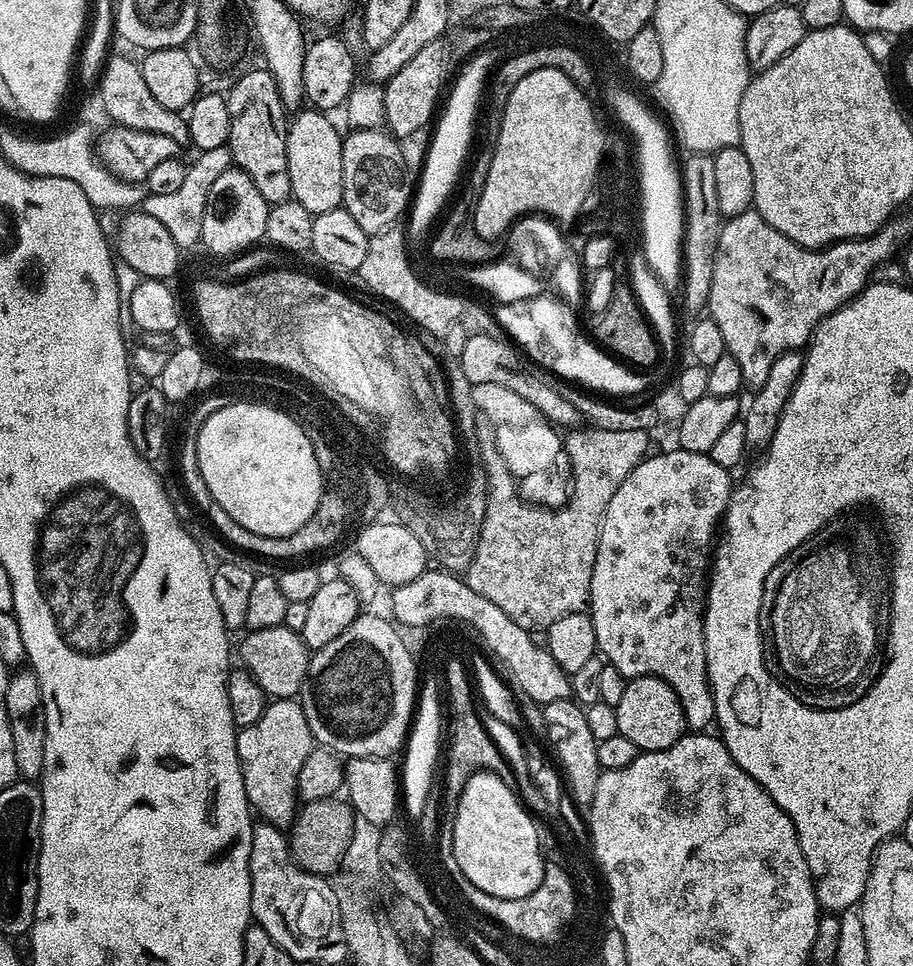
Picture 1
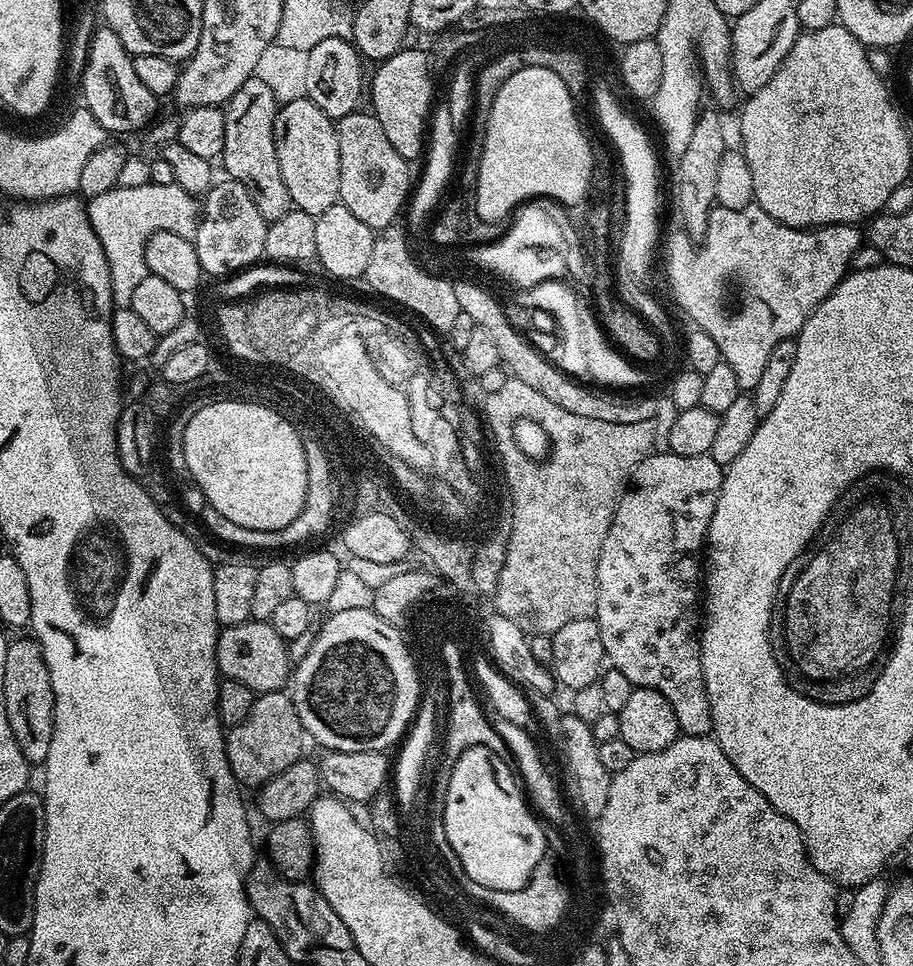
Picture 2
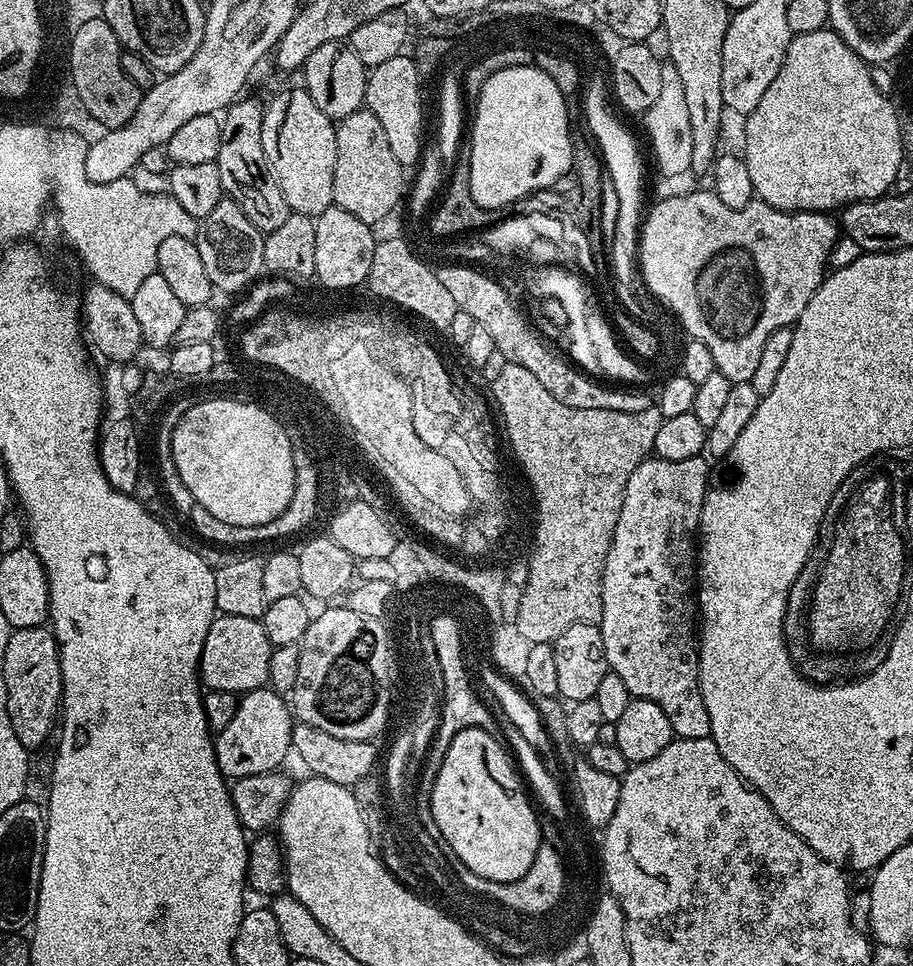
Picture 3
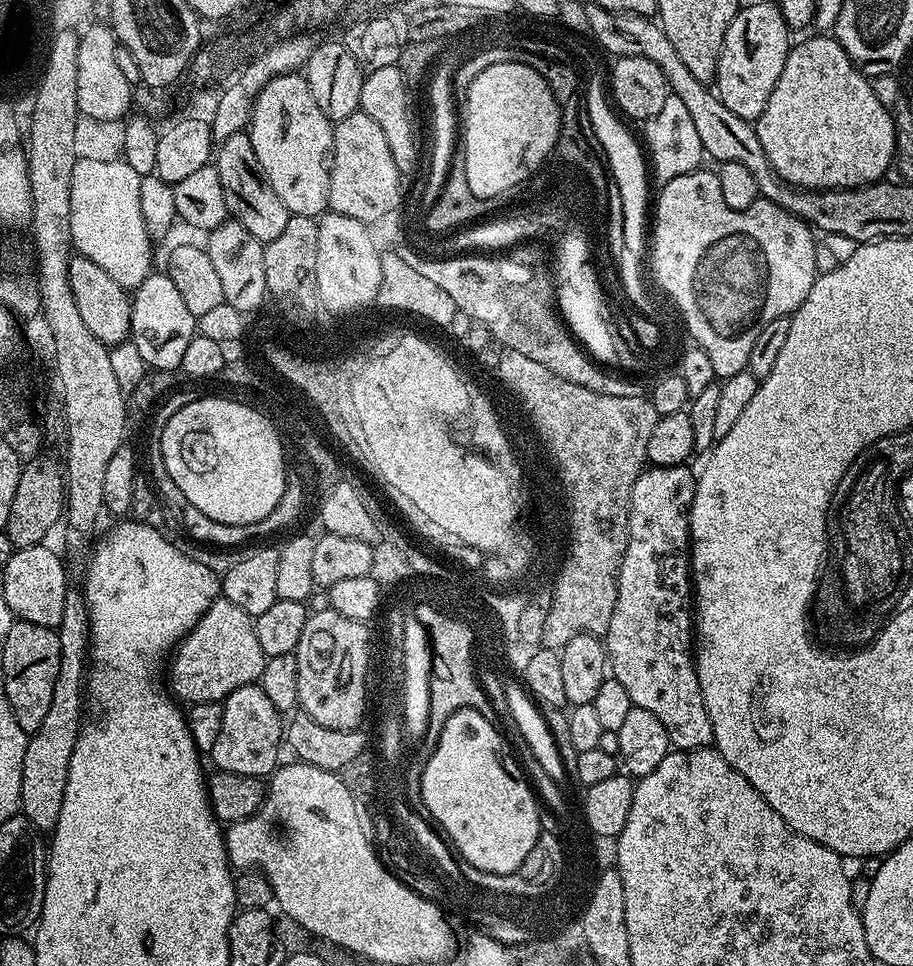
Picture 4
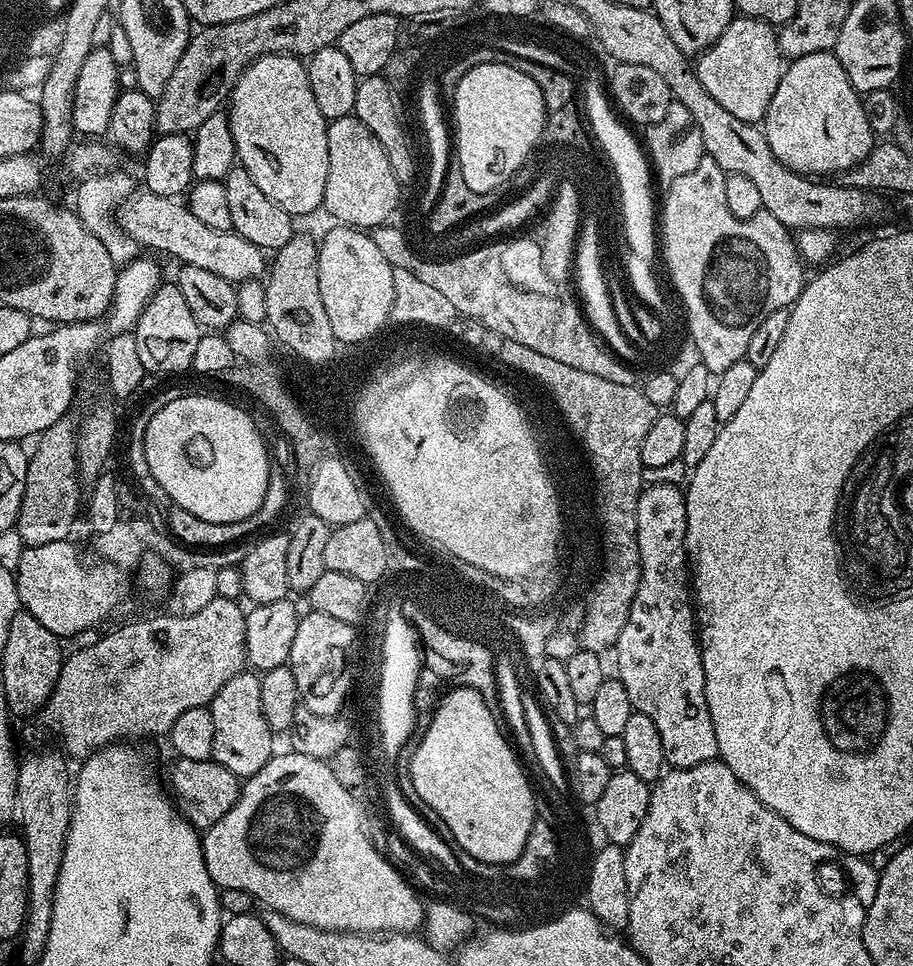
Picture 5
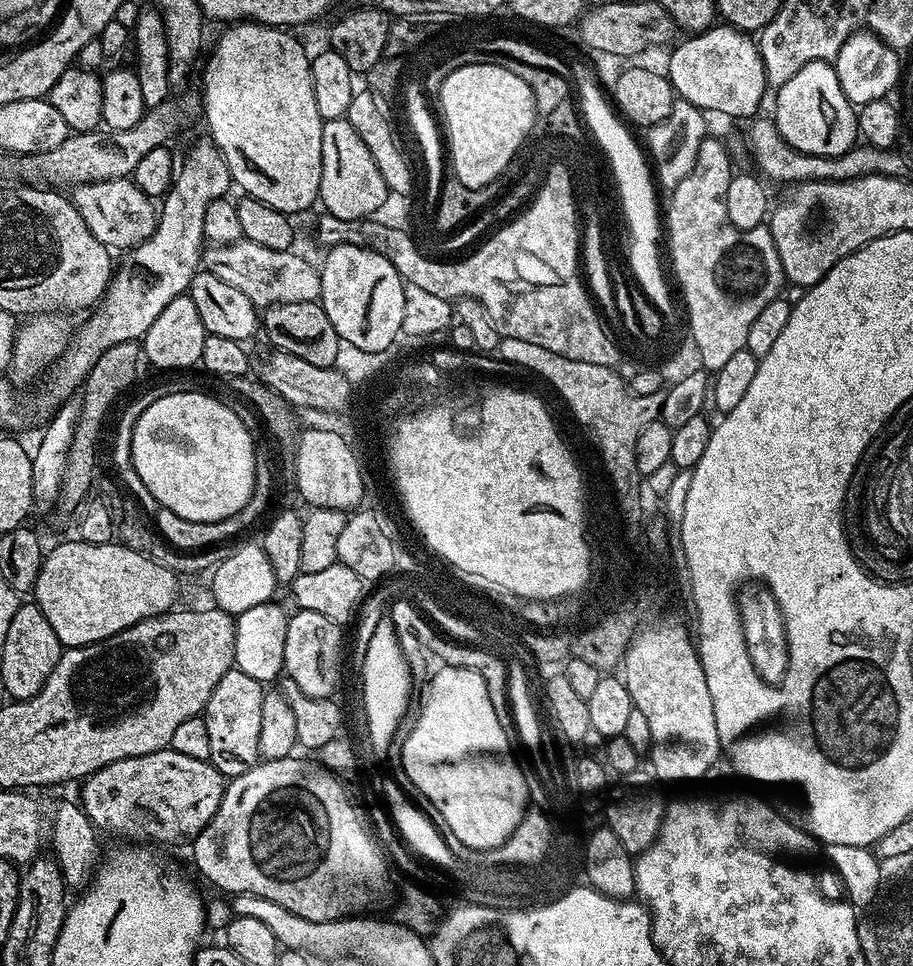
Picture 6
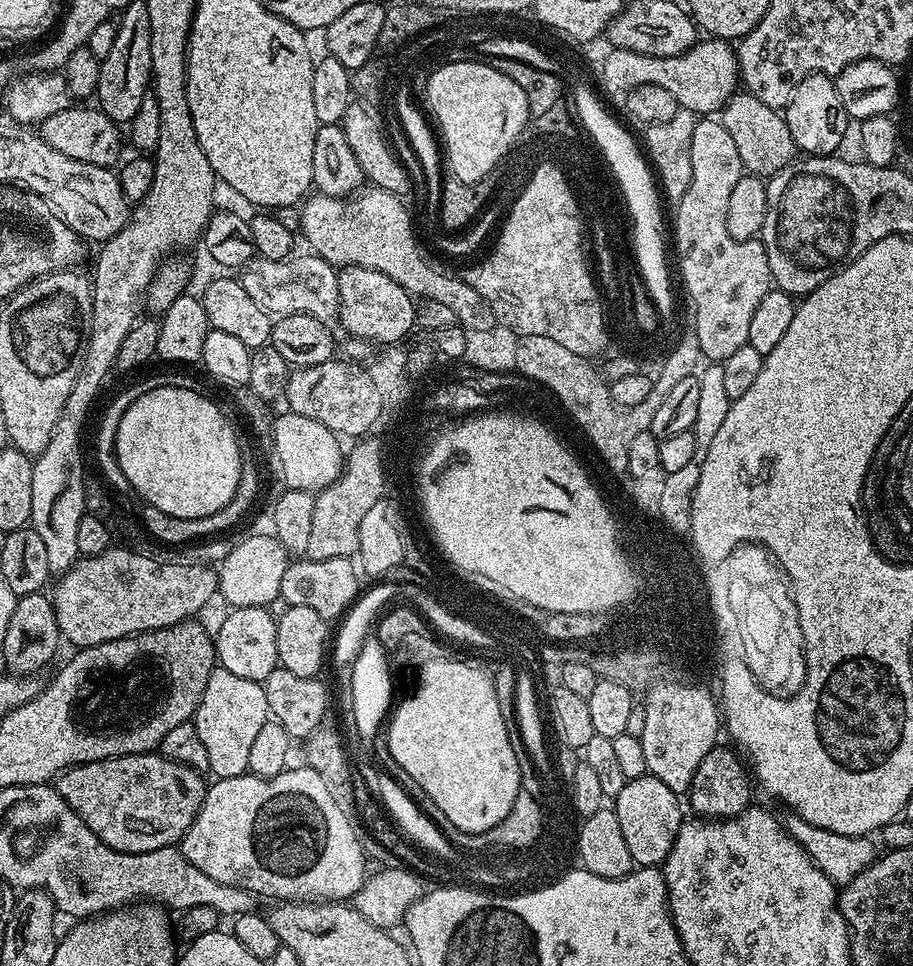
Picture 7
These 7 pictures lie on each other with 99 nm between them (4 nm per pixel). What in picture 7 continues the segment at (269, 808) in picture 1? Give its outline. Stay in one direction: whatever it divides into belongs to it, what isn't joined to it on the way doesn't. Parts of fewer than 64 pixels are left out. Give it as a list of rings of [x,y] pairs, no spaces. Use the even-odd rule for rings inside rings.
[[[219,666],[213,668],[194,717],[198,738],[206,746],[207,771],[216,778],[245,775],[254,738],[269,720],[266,690],[261,681],[238,678],[238,674],[230,674],[230,670]]]

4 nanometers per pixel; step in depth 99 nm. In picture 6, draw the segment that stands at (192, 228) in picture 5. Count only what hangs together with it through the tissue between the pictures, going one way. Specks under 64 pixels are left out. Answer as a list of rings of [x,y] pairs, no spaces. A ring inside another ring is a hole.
[[[131,178],[99,180],[89,184],[77,184],[71,189],[72,205],[82,214],[82,222],[90,226],[90,234],[98,238],[109,250],[135,248],[156,229],[158,208],[153,197],[142,194]],[[153,204],[153,205],[152,205]],[[239,240],[233,244],[214,244],[205,247],[202,252],[203,267],[210,274],[222,278],[222,282],[230,282],[263,310],[272,304],[286,302],[310,302],[320,299],[320,274],[317,265],[295,256],[295,251],[275,252],[266,250],[266,246],[258,246],[258,242]]]

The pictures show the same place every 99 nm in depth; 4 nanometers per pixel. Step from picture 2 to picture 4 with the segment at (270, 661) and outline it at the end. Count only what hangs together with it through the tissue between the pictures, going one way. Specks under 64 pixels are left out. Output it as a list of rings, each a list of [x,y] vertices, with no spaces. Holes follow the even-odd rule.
[[[217,598],[180,641],[171,657],[171,695],[188,706],[198,702],[222,702],[231,692],[238,690],[238,686],[257,683],[265,661],[262,646],[258,646],[253,617],[238,610],[234,602]]]

